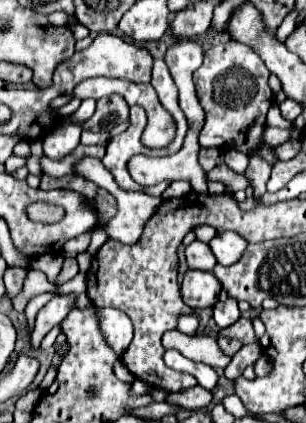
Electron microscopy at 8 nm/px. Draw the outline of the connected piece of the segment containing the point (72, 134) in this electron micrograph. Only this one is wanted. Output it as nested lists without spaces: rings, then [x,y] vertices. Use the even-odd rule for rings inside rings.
[[[67,124],[61,130],[57,130],[55,134],[47,136],[43,140],[45,156],[51,160],[61,160],[61,158],[69,156],[69,152],[73,152],[73,148],[77,148],[77,144],[79,144],[79,134],[81,134],[81,128],[77,128],[75,124]]]

